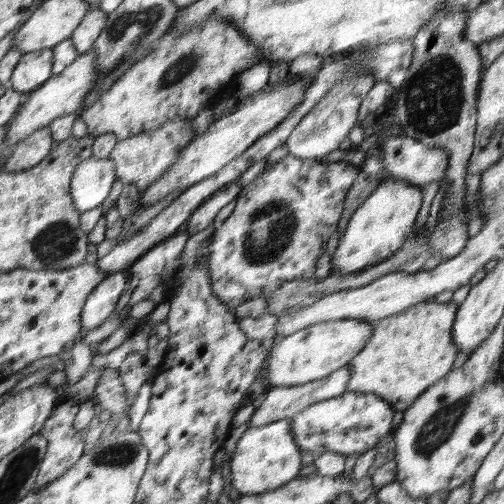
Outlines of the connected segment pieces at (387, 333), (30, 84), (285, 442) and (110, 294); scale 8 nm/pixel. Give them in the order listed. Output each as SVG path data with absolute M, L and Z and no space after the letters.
M420 301L403 313L374 321L375 333L368 344L347 364L351 377L346 391L374 393L387 399L397 411L405 411L435 382L456 370L460 349L451 333L460 303Z
M44 49L35 53L26 53L16 67L12 88L21 93L32 93L54 76L55 50Z
M290 418L262 427L248 428L238 440L233 463L231 478L233 487L239 494L262 494L278 489L294 480L300 472L300 450L295 438L292 420Z
M129 268L126 271L110 274L109 278L96 288L83 312L85 330L90 331L102 326L112 316L112 312L118 308L118 302L126 292L126 287L129 287L131 278L132 271Z

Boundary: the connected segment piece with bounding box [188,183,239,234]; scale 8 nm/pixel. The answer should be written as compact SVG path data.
M232 183L204 202L204 205L196 210L196 213L190 218L188 222L188 232L198 234L198 232L206 230L212 222L214 223L216 216L218 216L228 204L232 204L232 202L237 199L238 191L238 185Z

